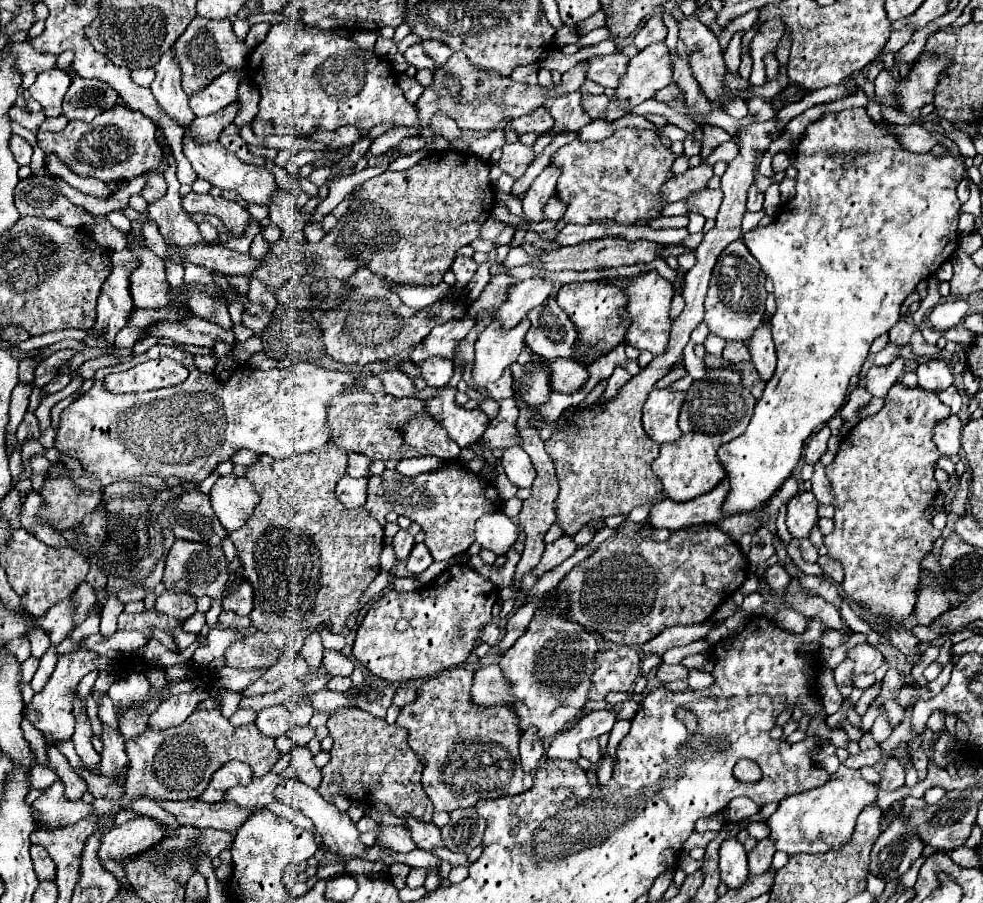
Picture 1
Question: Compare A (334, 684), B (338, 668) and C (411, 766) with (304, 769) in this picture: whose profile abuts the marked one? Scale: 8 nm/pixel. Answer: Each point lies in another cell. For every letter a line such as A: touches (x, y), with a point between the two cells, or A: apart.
A: apart
B: apart
C: touches (320, 779)

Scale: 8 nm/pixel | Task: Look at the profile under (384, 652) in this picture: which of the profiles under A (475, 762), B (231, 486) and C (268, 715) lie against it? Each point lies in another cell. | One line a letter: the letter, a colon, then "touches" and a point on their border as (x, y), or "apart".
A: touches (441, 672)
B: apart
C: apart

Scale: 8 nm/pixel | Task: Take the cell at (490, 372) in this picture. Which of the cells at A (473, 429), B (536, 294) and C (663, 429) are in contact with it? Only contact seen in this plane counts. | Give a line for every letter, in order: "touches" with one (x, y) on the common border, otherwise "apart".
A: apart
B: touches (509, 328)
C: apart

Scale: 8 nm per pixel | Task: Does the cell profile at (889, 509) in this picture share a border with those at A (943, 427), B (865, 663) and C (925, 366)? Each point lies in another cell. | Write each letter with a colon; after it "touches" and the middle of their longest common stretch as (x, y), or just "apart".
A: touches (932, 433)
B: apart
C: touches (928, 390)

